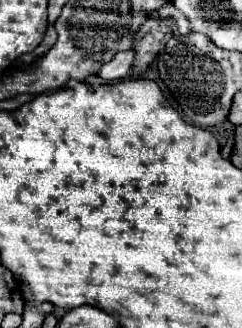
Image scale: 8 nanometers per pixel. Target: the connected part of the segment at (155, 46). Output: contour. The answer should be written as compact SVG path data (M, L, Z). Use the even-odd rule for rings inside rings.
M148 17L146 23L138 29L134 35L134 45L132 49L136 51L132 71L134 77L140 77L148 65L154 61L158 51L162 51L162 45L172 37L172 31L168 25L164 25L158 17Z

